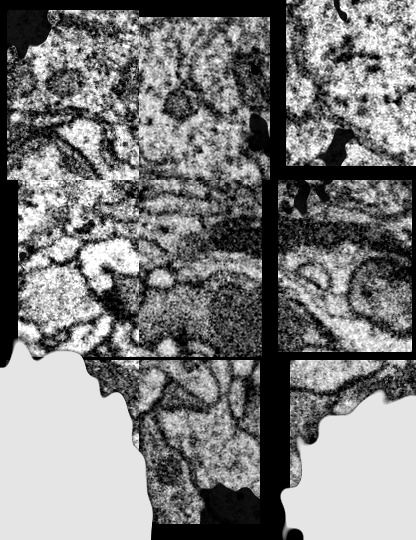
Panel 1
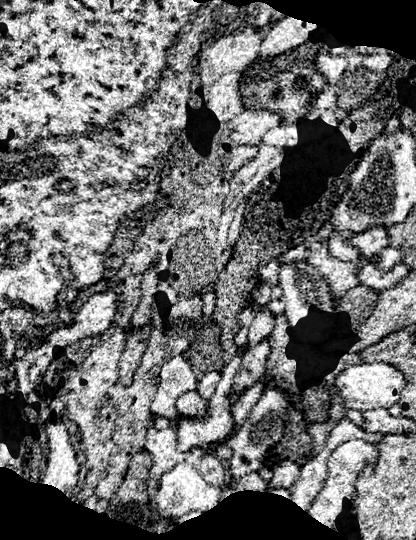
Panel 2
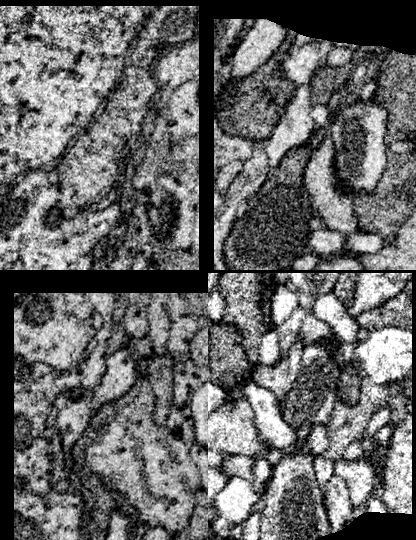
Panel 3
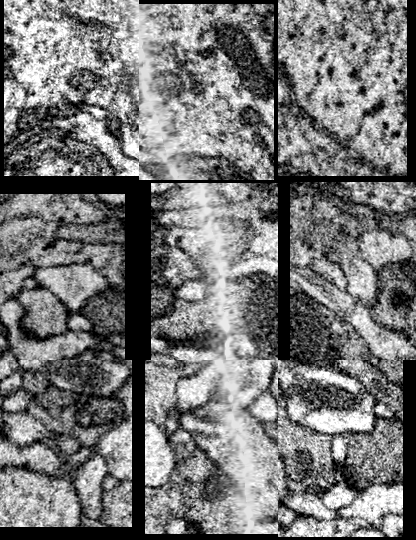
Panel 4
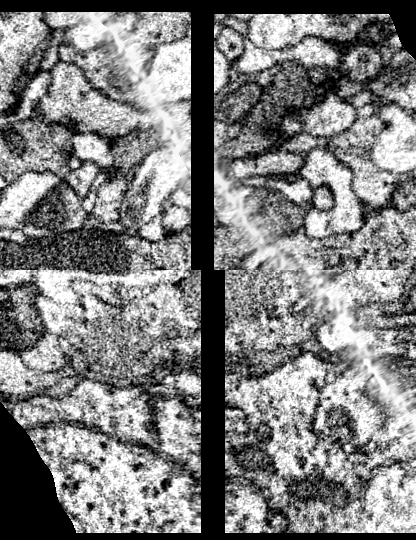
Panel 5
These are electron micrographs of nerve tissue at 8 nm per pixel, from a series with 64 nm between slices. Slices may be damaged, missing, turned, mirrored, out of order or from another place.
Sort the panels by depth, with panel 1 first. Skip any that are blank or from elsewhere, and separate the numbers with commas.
1, 3, 4, 2, 5

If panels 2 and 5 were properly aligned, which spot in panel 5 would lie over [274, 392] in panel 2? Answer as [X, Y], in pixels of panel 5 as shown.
[256, 132]

